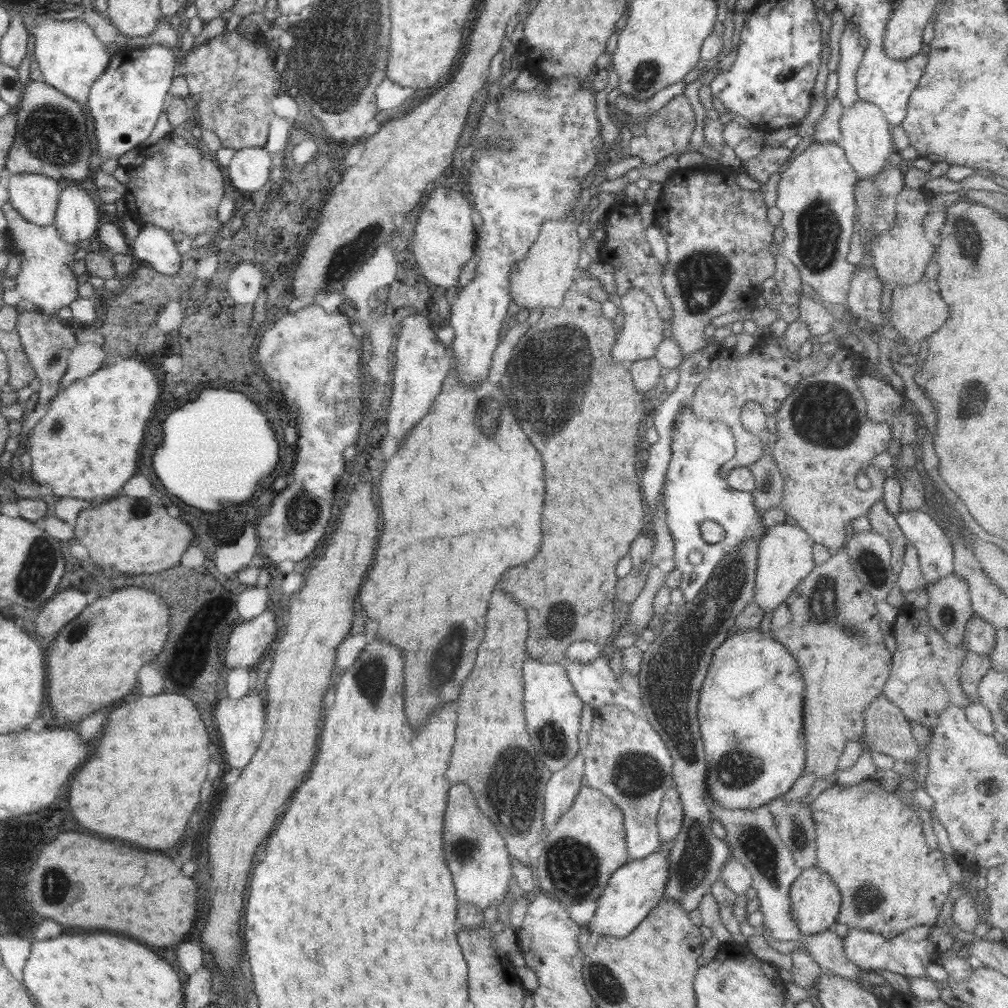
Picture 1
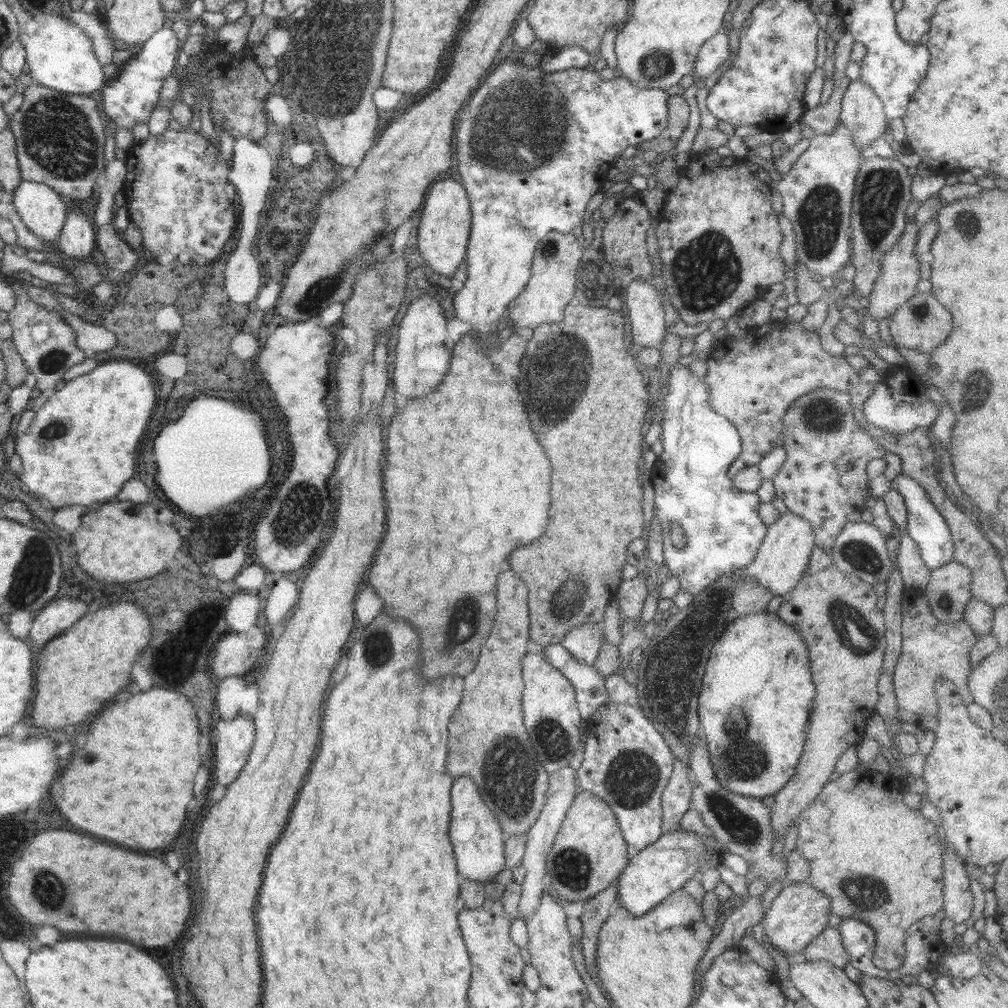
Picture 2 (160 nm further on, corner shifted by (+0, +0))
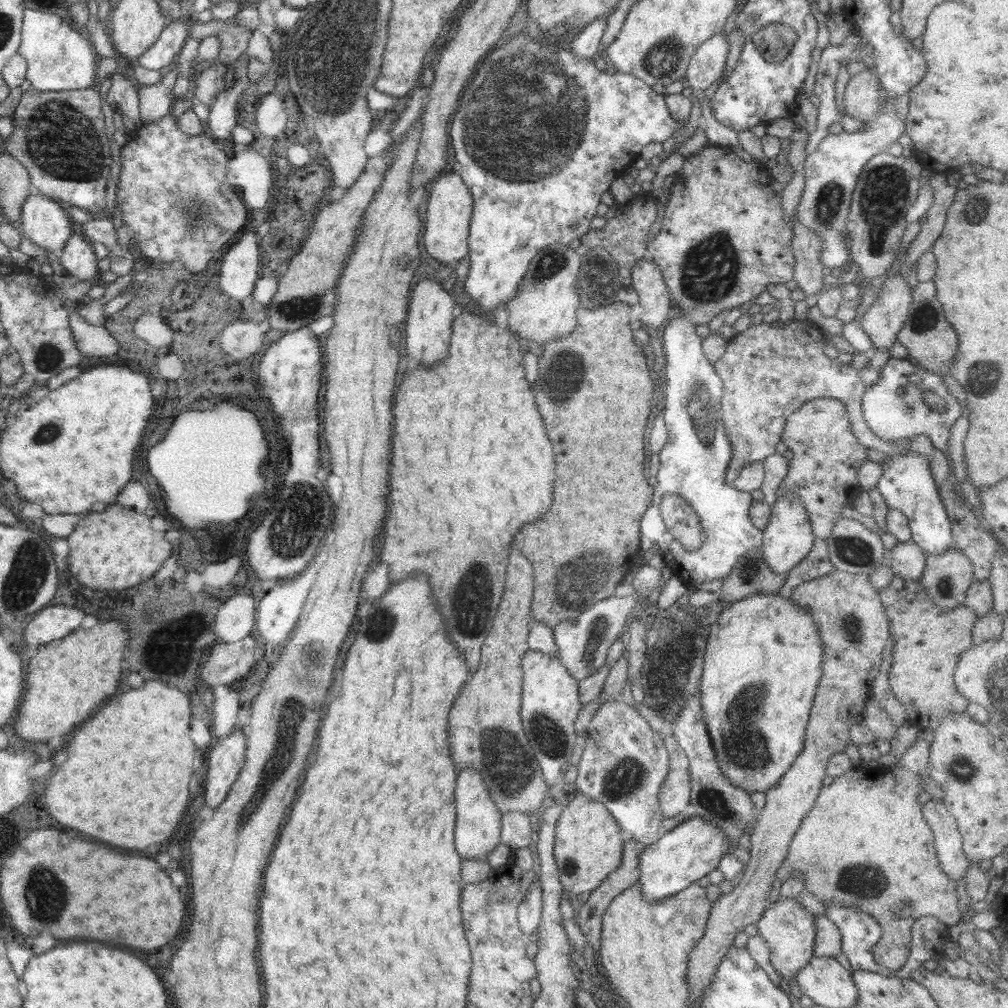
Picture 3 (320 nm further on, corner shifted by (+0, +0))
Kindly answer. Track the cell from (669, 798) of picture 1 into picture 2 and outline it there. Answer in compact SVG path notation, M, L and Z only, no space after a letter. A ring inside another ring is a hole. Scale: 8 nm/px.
M674 759L673 771L661 794L664 832L677 831L685 813L690 809L691 775L688 766Z

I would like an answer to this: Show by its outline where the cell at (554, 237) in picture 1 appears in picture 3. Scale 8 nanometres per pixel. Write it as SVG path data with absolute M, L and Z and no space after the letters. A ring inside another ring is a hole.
M561 242L550 243L535 254L526 276L519 284L517 295L508 301L508 326L522 338L544 346L550 340L568 336L576 328L576 310L579 294L576 292L576 278L582 266L581 255Z

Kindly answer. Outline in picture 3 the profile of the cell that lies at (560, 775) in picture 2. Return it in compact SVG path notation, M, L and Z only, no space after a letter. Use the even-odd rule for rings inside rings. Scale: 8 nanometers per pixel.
M538 877L535 878L529 886L525 899L518 905L517 920L521 932L526 937L536 934L541 920L543 890Z

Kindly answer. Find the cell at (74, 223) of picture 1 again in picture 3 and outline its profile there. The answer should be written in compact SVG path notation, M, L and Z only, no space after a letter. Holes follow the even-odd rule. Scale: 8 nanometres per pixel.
M76 228L64 248L56 255L56 260L78 280L101 276L93 245Z

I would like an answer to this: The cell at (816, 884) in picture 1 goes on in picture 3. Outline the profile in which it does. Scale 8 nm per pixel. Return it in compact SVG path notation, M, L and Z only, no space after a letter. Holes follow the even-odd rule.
M796 897L778 899L767 906L755 925L767 943L772 967L779 977L788 982L796 979L796 975L808 964L814 953L816 916L802 908Z

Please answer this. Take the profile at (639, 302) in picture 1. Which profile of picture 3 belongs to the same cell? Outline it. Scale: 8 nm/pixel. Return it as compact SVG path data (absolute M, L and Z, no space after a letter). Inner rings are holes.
M644 256L632 267L631 279L639 298L633 318L640 320L648 331L662 330L673 302L661 270L652 259Z

